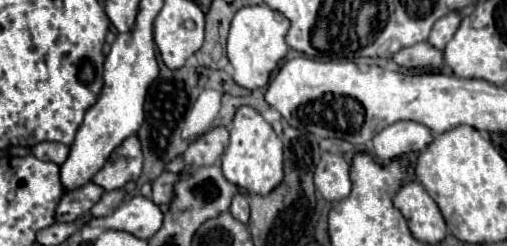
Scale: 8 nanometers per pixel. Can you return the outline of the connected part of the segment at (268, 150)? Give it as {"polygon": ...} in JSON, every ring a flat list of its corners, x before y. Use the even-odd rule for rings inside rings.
{"polygon":[[239,107,231,125,231,139,221,155,221,169,229,183,245,189,247,193,267,195,283,179,283,143,271,125,253,109]]}

